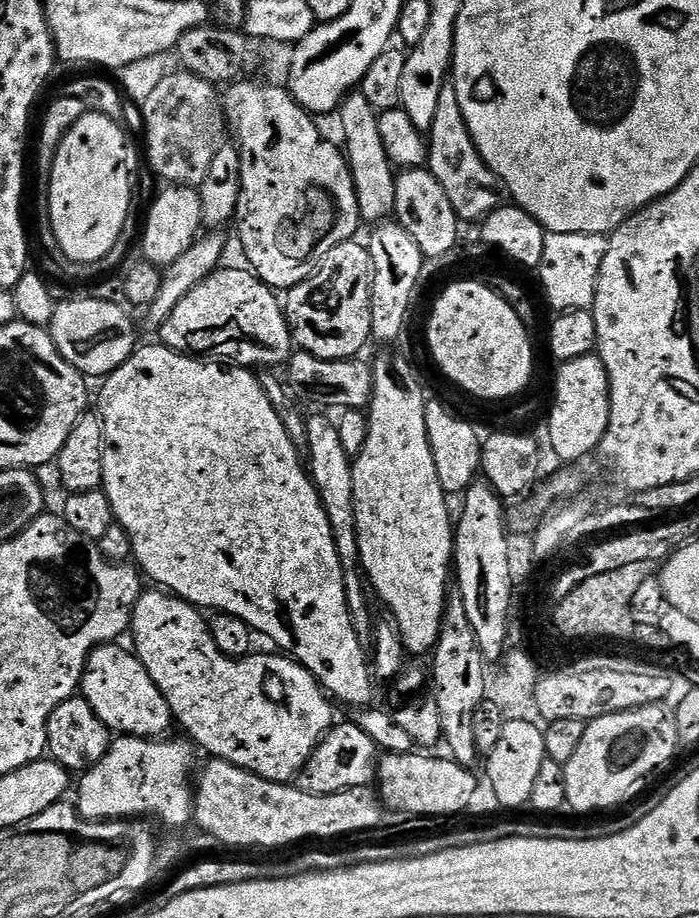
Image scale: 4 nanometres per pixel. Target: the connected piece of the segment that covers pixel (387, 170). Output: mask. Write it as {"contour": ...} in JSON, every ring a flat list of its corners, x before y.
{"contour":[[361,92,351,93,342,103,338,117,346,138,346,158,356,186,361,221,380,224,396,211,397,188,395,173,381,142,379,119,375,109]]}

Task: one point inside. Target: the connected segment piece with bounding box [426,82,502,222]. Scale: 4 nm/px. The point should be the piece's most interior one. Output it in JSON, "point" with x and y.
{"point":[454,160]}

